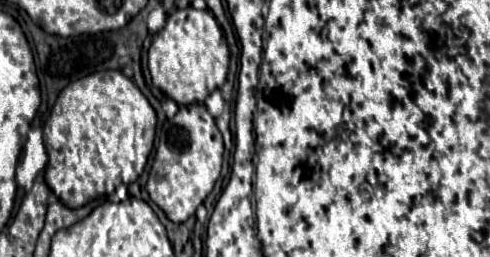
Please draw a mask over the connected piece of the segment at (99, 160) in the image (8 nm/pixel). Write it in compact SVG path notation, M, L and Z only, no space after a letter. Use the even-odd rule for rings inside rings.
M102 70L74 80L60 92L52 114L44 124L44 144L48 152L46 184L68 208L84 206L88 200L112 194L121 184L129 185L142 174L153 151L152 126L148 128L146 124L154 124L156 128L156 112L138 86L120 70Z

